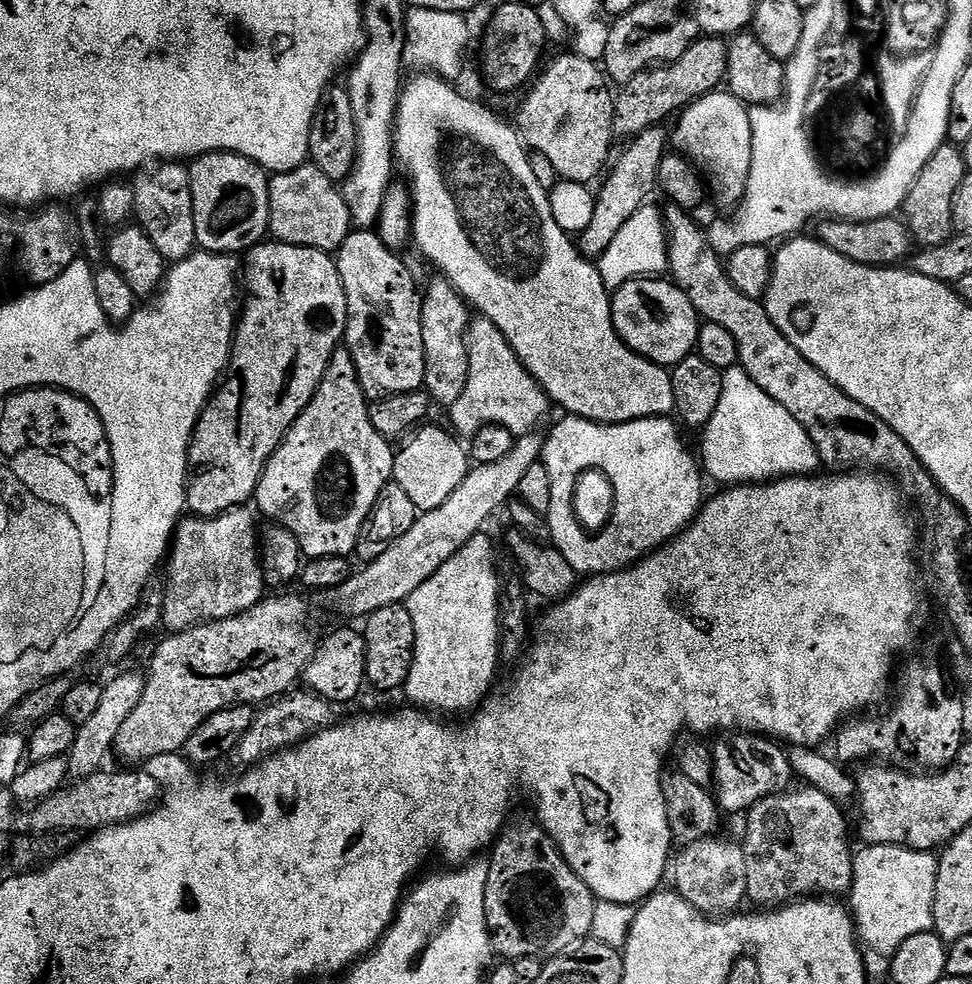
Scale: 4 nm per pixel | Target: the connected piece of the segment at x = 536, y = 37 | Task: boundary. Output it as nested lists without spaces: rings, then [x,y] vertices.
[[[502,5],[493,14],[492,21],[484,32],[484,49],[480,52],[480,64],[484,67],[485,82],[496,92],[516,92],[520,87],[523,89],[541,67],[540,59],[544,56],[544,43],[547,40],[548,32],[544,29],[544,20],[530,5]]]

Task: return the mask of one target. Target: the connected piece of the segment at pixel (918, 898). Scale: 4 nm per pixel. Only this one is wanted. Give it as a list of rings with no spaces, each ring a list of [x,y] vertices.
[[[869,844],[861,849],[852,857],[852,919],[859,943],[865,949],[891,957],[906,938],[933,931],[938,860],[933,853],[915,852],[913,848],[901,848],[899,844]]]

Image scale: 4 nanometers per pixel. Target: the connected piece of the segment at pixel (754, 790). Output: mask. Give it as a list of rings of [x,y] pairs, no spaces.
[[[733,731],[719,737],[712,749],[714,795],[721,813],[747,813],[759,800],[779,792],[787,792],[794,784],[792,764],[788,752],[775,739],[751,732]]]

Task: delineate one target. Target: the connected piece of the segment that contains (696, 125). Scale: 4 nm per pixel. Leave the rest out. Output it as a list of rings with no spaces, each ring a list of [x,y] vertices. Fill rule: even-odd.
[[[717,90],[698,98],[679,113],[676,129],[671,129],[670,144],[679,155],[687,156],[706,181],[710,196],[724,208],[735,209],[746,194],[752,161],[752,131],[749,105],[727,90]]]

